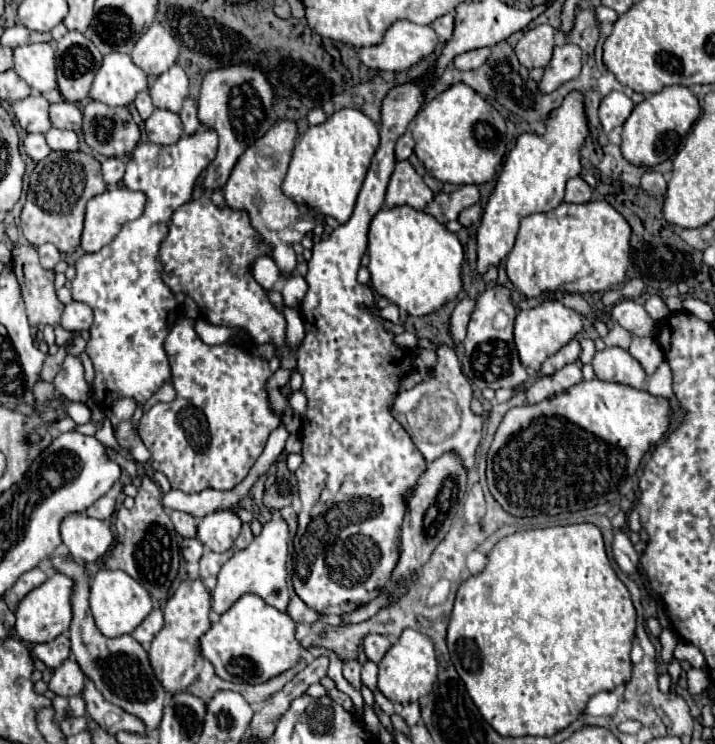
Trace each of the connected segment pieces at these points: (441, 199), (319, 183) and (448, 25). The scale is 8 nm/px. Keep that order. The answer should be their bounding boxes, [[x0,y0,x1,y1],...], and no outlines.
[[425,186,481,224],[283,108,379,224],[431,14,455,44]]

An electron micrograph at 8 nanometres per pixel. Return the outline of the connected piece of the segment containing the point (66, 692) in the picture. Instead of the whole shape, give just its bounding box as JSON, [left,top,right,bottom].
[49,660,85,698]

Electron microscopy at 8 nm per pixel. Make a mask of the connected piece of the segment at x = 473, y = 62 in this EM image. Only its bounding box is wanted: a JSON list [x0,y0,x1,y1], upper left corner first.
[453,48,491,70]

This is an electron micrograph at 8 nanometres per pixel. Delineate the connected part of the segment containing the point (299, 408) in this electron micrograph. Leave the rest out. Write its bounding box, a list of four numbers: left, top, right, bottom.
[289,392,307,420]

